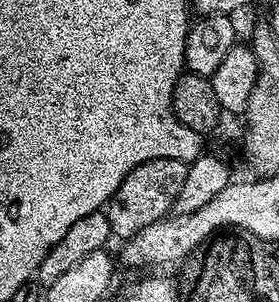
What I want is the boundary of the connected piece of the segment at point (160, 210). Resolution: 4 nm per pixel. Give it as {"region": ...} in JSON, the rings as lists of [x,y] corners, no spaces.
{"region":[[[152,159],[148,163],[140,163],[120,183],[120,187],[109,199],[104,212],[110,232],[115,238],[127,239],[137,232],[143,231],[152,223],[164,218],[173,210],[180,187],[187,178],[187,162],[180,159]]]}

